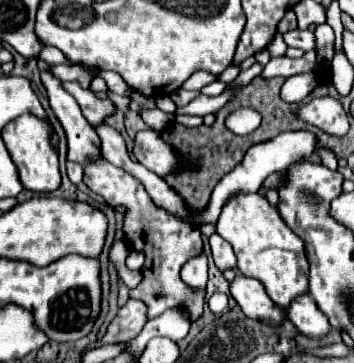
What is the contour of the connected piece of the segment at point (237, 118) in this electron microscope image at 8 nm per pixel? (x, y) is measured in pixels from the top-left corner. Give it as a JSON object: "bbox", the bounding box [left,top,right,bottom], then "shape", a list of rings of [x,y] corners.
{"bbox":[224,108,260,136],"shape":[[[238,108],[224,120],[226,128],[238,136],[252,134],[260,126],[260,114],[254,108]]]}

